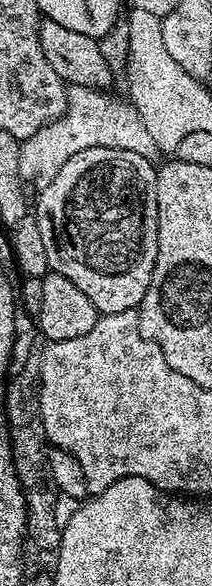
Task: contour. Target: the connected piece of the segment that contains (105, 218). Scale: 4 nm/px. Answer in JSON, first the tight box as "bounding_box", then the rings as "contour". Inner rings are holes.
{"bounding_box":[35,148,159,314],"contour":[[[92,148],[83,150],[67,162],[63,162],[63,170],[55,174],[55,178],[45,188],[40,189],[38,200],[35,200],[35,215],[39,222],[39,231],[43,238],[43,247],[47,249],[47,262],[52,271],[63,274],[67,282],[75,282],[87,298],[97,307],[101,314],[119,314],[123,310],[134,310],[147,294],[147,286],[151,286],[151,274],[155,270],[157,243],[159,242],[159,210],[157,209],[157,168],[154,161],[143,158],[139,154],[131,154],[131,150],[115,150],[114,148]]]}

